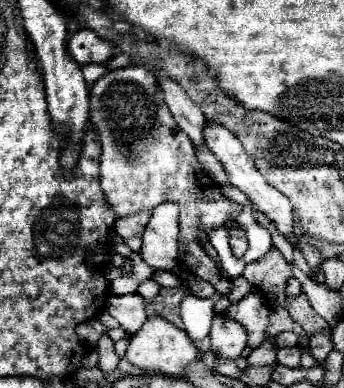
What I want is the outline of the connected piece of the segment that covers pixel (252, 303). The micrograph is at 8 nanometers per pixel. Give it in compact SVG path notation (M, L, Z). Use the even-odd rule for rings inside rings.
M252 289L238 303L232 303L224 315L240 321L240 325L248 331L250 349L260 347L268 339L266 333L270 327L270 307L266 303L266 297L258 289Z

